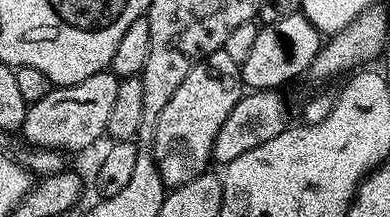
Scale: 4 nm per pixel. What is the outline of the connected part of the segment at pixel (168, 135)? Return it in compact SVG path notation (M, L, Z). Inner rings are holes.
M226 49L217 51L208 56L205 61L197 63L188 73L188 77L184 77L184 81L180 81L180 89L172 91L172 101L168 101L168 105L164 105L164 109L160 109L158 118L153 120L154 164L158 167L163 188L180 187L196 177L207 174L209 167L206 166L210 163L210 154L216 151L217 134L220 133L224 121L228 121L228 113L232 113L234 106L243 98L244 84L240 67L236 61L234 64L234 59L228 52L229 50Z

